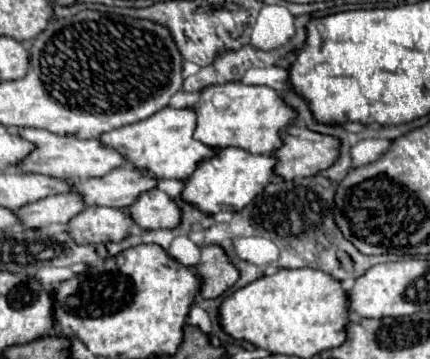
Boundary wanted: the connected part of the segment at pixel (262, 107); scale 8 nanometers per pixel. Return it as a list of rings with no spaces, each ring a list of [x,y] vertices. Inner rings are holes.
[[[242,82],[204,88],[194,110],[198,114],[196,140],[214,148],[236,146],[252,154],[274,154],[282,148],[282,130],[298,118],[298,112],[288,106],[276,90],[266,86],[246,86]]]

